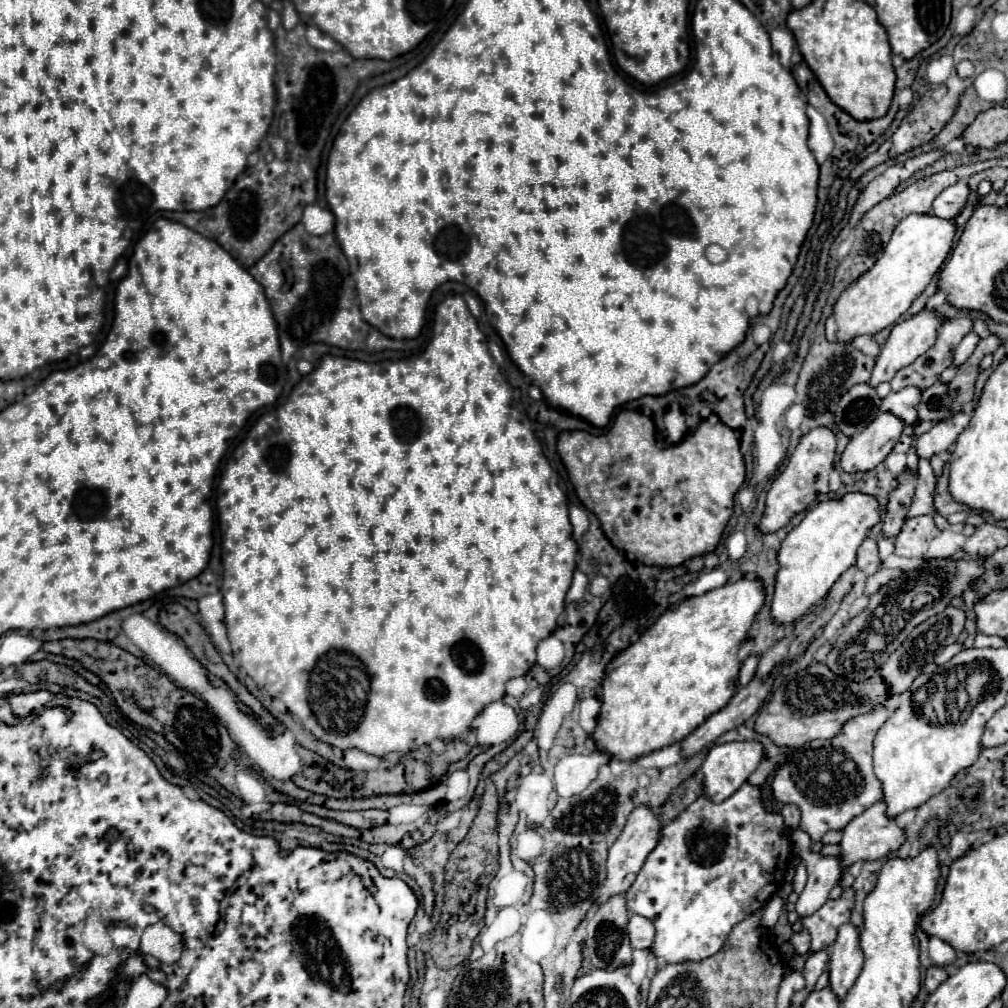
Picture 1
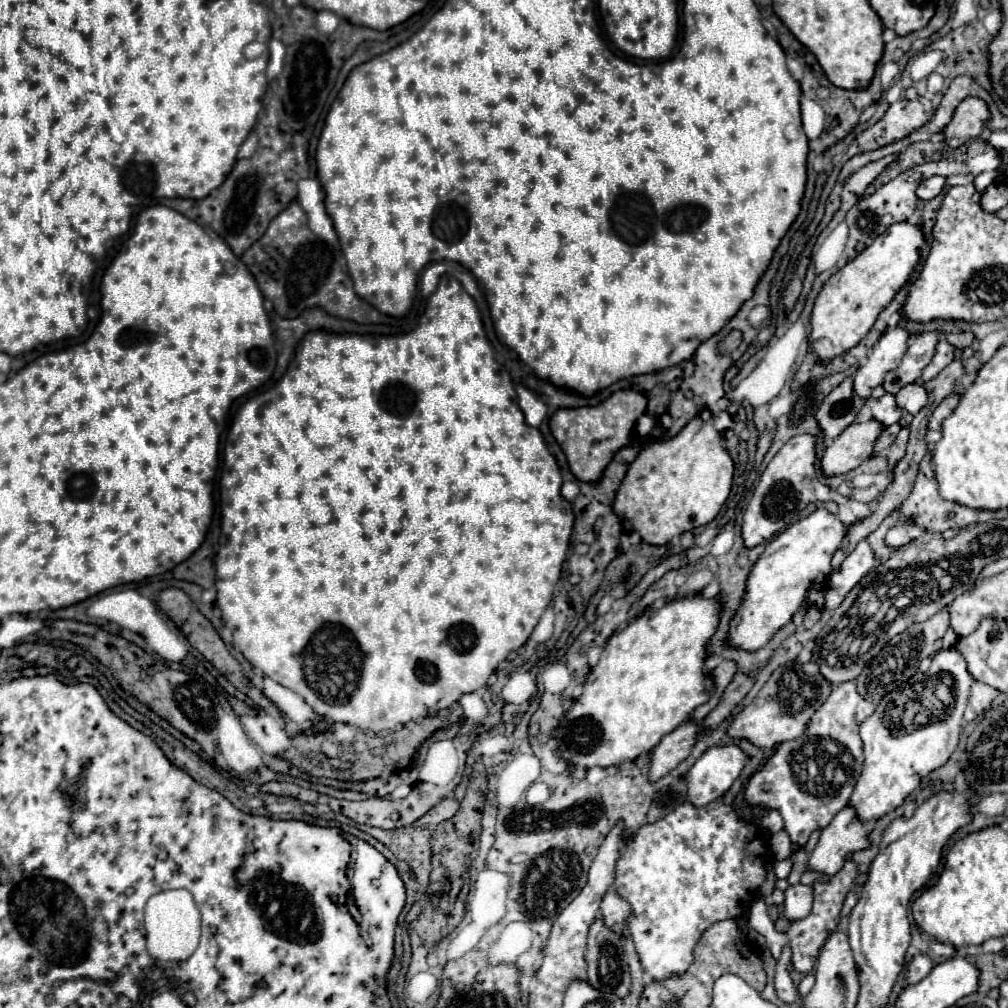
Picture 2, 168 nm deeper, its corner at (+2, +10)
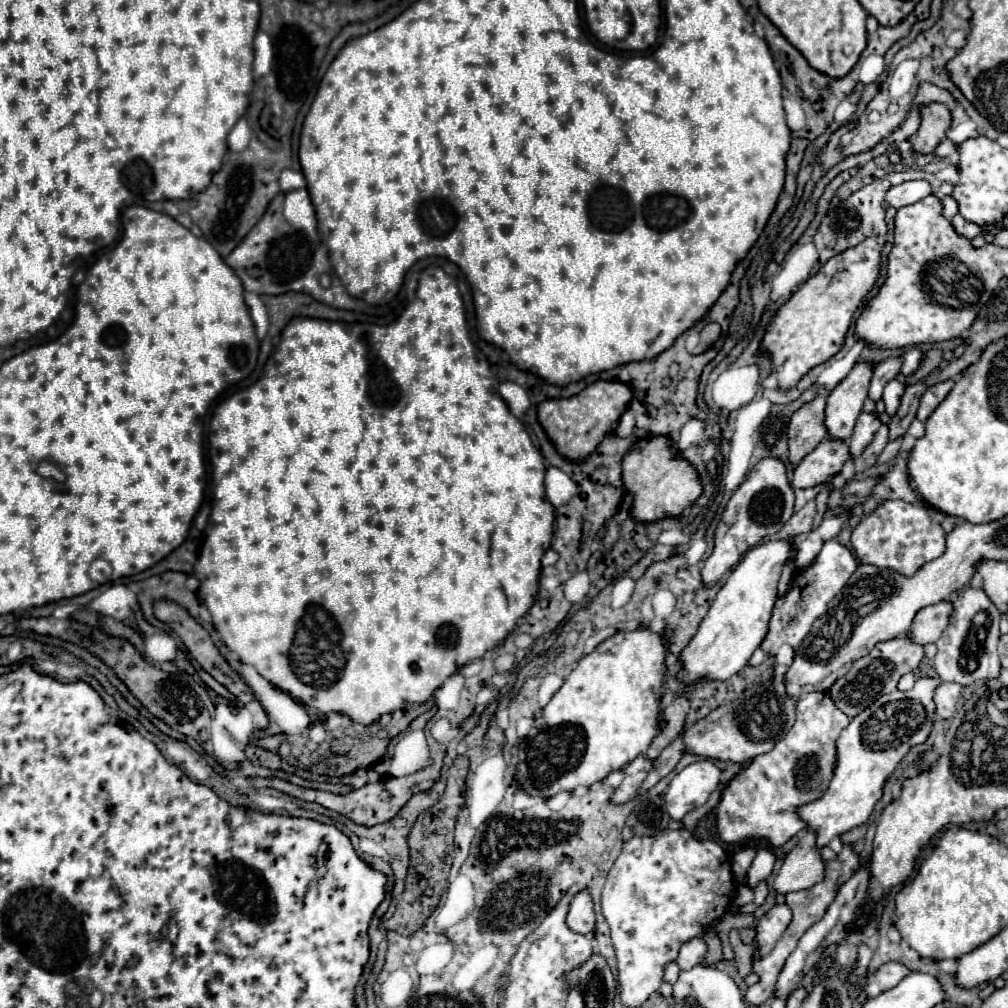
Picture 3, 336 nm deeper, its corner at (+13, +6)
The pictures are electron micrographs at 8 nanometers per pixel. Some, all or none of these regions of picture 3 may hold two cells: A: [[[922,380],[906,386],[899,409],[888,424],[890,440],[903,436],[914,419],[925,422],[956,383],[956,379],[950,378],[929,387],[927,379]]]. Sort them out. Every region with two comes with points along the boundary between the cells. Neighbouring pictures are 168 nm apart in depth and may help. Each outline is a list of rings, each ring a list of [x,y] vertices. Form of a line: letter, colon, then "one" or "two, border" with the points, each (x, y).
A: two, border (928, 386), (919, 397), (916, 417)

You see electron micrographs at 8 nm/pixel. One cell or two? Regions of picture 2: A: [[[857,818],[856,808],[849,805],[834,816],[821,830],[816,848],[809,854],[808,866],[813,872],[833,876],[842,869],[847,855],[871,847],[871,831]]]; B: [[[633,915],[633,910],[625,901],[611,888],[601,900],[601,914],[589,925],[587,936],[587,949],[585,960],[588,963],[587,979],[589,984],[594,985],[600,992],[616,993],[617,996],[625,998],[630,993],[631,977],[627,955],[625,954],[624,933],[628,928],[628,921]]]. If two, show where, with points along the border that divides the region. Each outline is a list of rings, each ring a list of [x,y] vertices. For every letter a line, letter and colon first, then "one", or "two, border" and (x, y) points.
A: one
B: two, border (600, 915), (600, 918), (609, 928), (623, 933)

